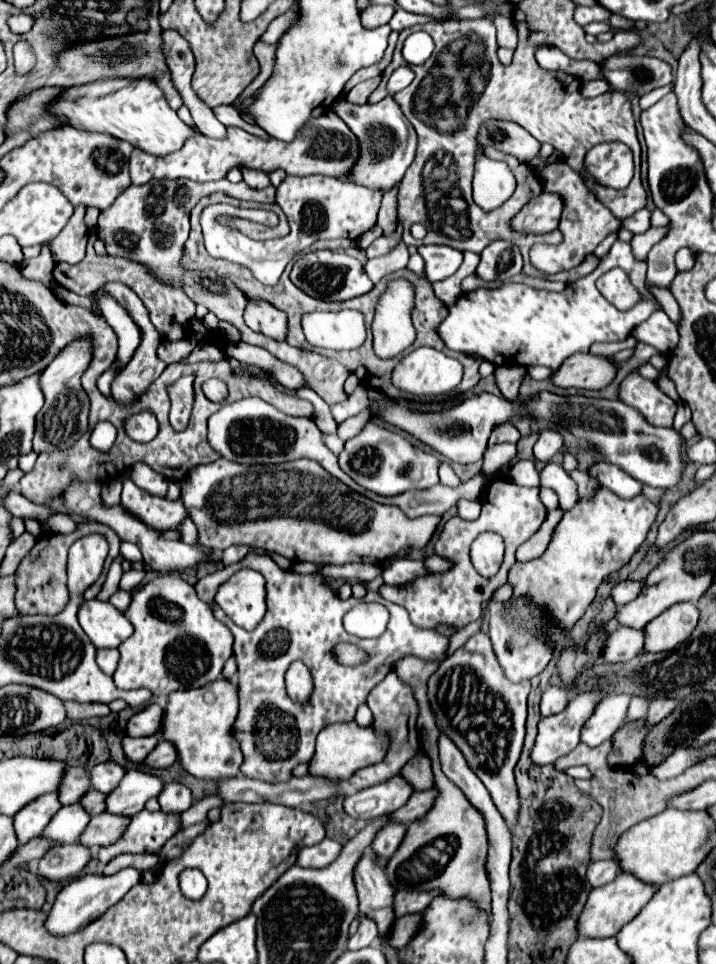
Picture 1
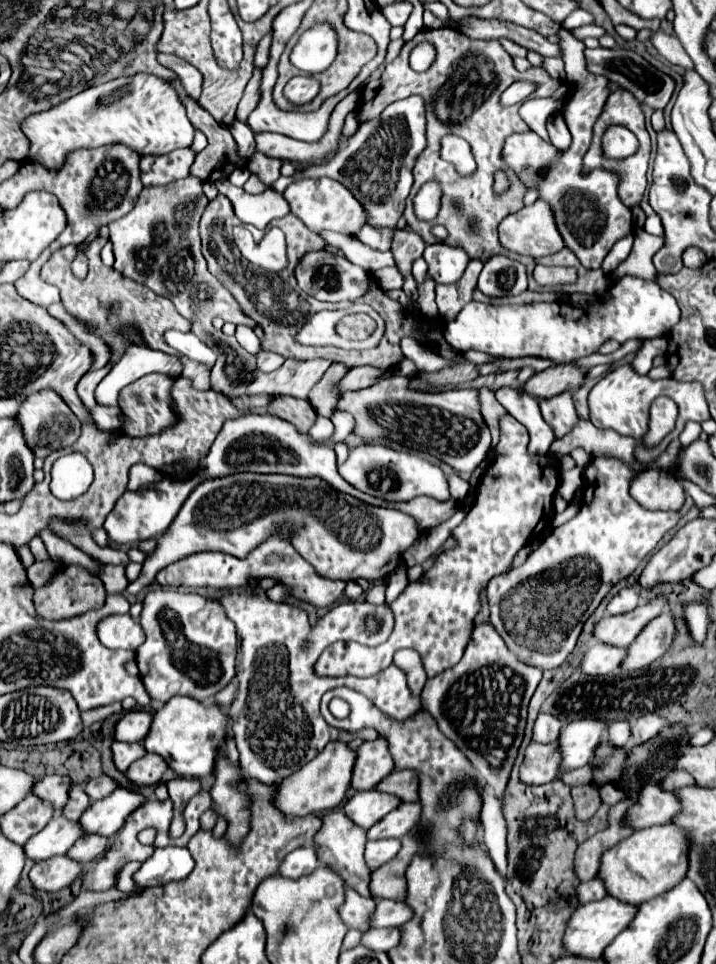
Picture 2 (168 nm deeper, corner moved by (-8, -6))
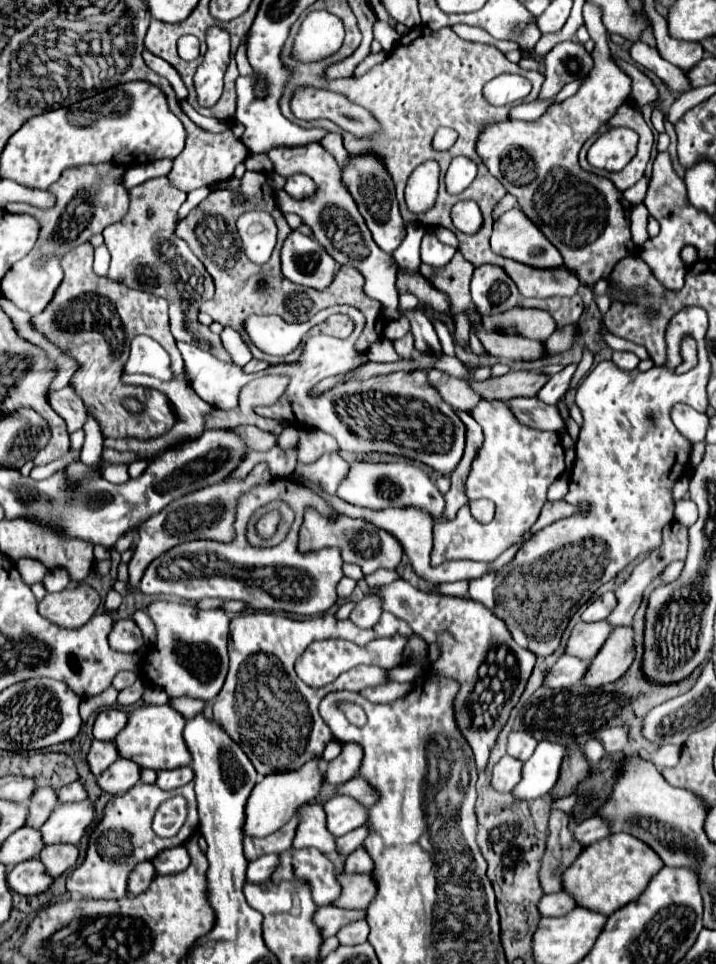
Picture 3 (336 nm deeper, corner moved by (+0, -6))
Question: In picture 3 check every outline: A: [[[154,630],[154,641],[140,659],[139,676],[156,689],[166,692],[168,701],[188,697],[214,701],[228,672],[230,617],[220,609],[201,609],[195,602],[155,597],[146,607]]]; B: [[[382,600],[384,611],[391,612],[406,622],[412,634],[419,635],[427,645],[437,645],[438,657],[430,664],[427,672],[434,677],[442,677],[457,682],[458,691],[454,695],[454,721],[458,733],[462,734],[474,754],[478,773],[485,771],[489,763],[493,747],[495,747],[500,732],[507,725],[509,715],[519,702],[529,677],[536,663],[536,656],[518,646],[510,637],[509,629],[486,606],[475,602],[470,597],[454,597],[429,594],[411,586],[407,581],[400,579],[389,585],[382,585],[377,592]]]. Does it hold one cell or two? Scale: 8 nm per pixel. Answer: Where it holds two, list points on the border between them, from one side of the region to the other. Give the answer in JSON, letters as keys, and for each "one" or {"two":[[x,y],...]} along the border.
{"A":"one","B":"one"}

